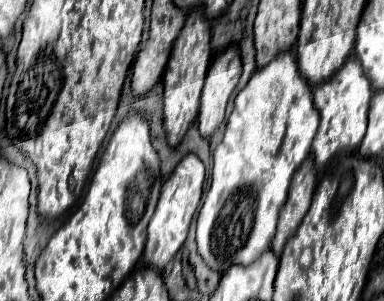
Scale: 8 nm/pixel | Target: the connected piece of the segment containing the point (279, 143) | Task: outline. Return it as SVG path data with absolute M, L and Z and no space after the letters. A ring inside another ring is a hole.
M290 52L278 54L268 66L256 70L250 82L238 92L234 110L226 124L224 140L214 150L212 186L202 204L196 228L198 254L212 270L224 272L234 264L250 264L270 248L280 208L284 206L288 196L290 180L298 166L310 154L318 122L320 114L312 104L310 86L302 78L296 58Z

